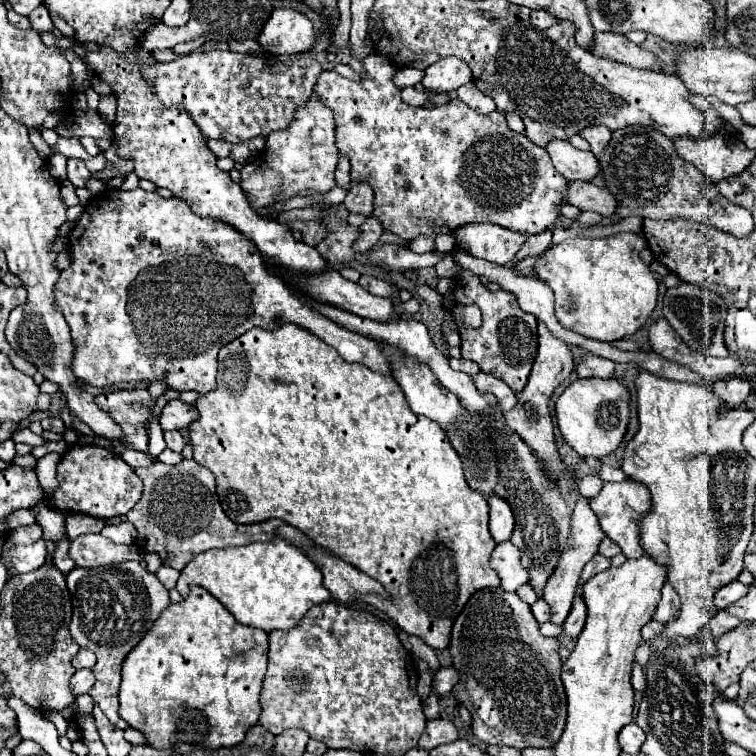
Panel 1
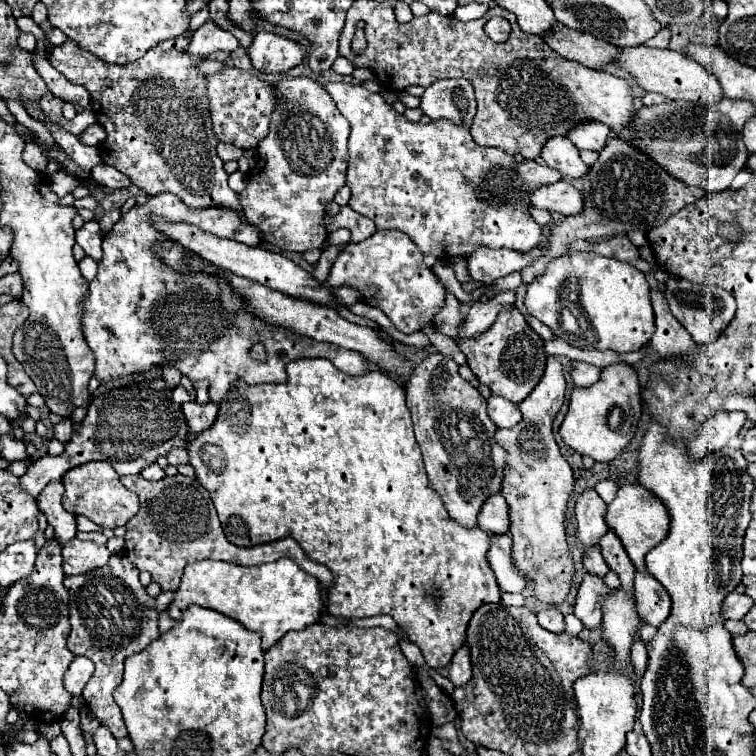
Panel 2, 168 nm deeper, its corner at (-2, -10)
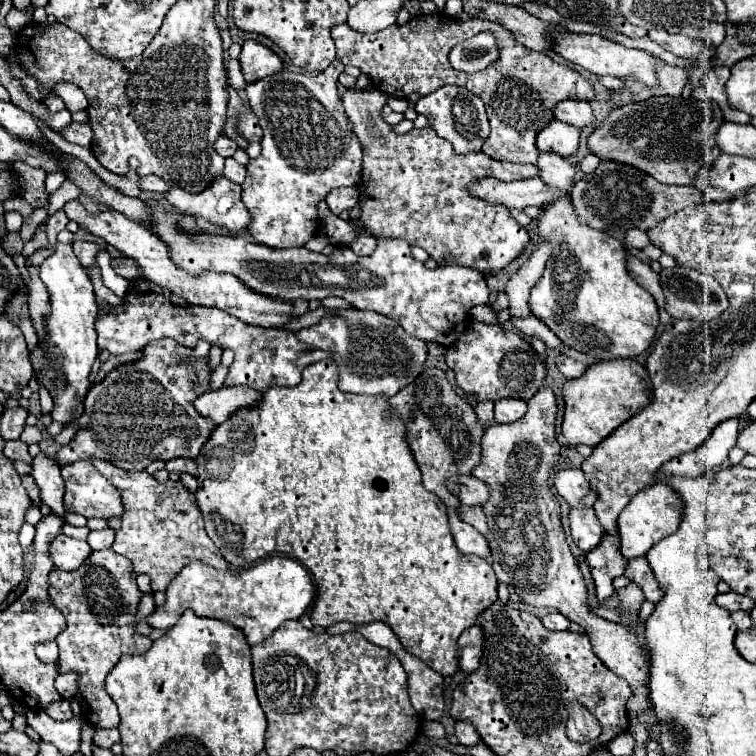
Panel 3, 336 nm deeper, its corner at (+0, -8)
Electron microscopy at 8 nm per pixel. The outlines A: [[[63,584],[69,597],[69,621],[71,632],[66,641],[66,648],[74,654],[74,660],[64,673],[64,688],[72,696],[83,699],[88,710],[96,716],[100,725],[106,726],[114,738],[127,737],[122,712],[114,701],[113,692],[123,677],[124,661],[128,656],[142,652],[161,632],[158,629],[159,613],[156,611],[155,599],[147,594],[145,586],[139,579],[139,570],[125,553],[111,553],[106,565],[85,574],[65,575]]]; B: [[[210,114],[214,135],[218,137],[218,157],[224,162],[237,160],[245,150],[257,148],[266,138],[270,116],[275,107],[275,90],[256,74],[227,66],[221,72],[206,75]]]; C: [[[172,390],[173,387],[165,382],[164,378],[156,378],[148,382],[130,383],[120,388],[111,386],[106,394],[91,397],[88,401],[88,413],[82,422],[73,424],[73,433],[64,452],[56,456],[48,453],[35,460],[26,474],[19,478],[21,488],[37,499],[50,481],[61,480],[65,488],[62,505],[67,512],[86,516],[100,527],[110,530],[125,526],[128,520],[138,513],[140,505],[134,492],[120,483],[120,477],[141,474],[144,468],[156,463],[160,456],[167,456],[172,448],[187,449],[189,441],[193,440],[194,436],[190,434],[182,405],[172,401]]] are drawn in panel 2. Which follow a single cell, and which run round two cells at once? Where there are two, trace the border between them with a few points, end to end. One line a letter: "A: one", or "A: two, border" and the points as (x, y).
A: two, border (75, 657), (79, 655), (87, 657), (94, 667), (81, 692), (81, 696)
B: two, border (219, 142), (233, 143), (244, 150)
C: two, border (121, 476), (107, 461), (93, 460), (86, 461), (70, 469), (61, 479)

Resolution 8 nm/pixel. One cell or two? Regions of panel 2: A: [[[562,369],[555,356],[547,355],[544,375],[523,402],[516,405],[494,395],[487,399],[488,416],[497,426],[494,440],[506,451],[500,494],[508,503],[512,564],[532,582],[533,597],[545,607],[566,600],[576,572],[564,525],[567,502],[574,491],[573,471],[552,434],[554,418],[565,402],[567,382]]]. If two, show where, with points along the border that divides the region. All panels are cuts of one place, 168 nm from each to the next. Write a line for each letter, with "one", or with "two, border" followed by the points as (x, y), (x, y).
A: two, border (516, 405), (519, 407), (521, 418), (514, 425), (506, 428), (497, 428)

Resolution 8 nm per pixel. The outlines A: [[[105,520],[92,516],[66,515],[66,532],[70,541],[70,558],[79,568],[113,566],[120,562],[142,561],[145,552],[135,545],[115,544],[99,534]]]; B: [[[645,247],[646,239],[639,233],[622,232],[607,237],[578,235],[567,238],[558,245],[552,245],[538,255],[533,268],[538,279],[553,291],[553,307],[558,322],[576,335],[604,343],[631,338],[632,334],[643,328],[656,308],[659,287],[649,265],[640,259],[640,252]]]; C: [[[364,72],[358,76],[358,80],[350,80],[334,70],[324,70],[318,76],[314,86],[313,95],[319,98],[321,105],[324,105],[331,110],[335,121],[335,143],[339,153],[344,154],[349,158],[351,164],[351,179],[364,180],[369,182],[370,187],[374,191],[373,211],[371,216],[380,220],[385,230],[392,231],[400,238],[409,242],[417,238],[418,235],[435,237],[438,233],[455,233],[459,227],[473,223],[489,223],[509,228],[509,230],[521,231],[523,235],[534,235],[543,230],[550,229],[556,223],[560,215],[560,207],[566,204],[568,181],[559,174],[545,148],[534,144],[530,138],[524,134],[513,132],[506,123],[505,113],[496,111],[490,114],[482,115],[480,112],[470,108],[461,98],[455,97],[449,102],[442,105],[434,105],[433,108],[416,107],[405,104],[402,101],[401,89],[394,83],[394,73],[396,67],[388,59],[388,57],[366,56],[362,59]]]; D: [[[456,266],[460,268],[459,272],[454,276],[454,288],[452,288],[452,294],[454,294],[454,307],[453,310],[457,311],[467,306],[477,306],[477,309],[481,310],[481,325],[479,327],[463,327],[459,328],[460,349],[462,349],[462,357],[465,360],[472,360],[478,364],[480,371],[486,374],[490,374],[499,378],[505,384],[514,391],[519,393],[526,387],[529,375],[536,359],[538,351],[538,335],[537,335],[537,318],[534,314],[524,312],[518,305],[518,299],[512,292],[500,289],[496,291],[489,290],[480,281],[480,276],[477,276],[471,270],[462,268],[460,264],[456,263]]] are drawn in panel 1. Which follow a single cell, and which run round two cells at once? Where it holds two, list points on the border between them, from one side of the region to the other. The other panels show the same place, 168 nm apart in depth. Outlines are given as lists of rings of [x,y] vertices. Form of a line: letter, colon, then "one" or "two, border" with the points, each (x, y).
A: two, border (98, 534), (93, 532), (79, 534), (71, 541)
B: one
C: one
D: one

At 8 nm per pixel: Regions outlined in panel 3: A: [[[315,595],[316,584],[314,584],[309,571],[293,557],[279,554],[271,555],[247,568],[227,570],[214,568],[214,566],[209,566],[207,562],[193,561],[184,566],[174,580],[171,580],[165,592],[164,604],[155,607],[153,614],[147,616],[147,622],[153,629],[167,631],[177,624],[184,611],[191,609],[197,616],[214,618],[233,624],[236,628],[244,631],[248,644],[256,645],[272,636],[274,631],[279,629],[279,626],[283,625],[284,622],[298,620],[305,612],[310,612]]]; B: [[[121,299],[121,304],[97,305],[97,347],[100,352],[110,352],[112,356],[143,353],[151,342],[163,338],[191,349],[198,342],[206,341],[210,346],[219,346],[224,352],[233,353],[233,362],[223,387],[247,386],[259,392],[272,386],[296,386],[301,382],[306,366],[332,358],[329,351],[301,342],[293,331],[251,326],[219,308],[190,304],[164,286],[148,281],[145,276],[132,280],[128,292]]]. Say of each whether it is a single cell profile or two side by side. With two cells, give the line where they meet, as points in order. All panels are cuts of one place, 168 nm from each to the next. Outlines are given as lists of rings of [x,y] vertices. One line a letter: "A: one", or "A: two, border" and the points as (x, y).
A: one
B: one

